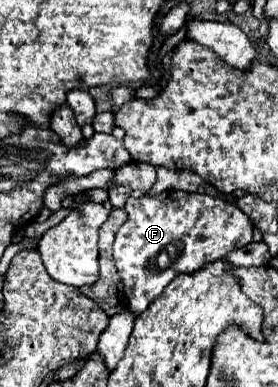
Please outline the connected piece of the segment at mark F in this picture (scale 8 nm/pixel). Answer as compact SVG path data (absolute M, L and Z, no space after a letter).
M163 191L139 199L129 197L125 211L129 219L115 235L113 259L135 315L141 315L179 273L195 273L205 263L225 259L233 249L251 243L253 237L253 225L239 207L205 193Z

